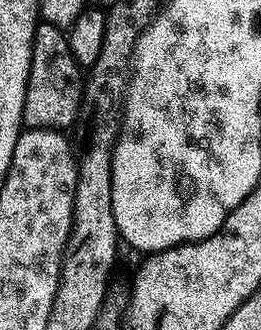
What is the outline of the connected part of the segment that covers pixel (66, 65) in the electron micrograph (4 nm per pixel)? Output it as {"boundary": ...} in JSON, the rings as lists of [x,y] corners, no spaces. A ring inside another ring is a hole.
{"boundary":[[[38,23],[33,35],[33,53],[23,98],[21,118],[24,127],[68,129],[76,121],[82,95],[83,69],[71,54],[68,35],[53,24]]]}

